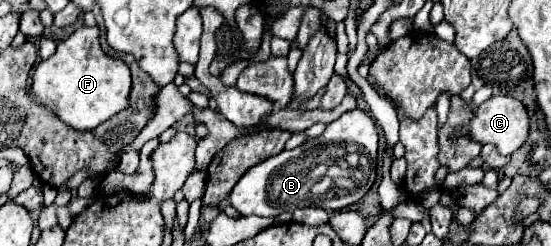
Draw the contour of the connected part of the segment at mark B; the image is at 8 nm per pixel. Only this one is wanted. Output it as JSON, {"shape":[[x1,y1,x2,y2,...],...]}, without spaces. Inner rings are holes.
{"shape":[[356,108,330,122,322,134,322,142,320,138,308,138,302,146,294,150,282,150,278,156,272,156,250,168,230,192,230,202,242,216,278,216,284,210,304,206,324,208,328,212,342,210,358,202,372,188,376,180,376,156,376,122,364,110],[346,168,352,170,354,176,350,176,352,180,342,186]]}

